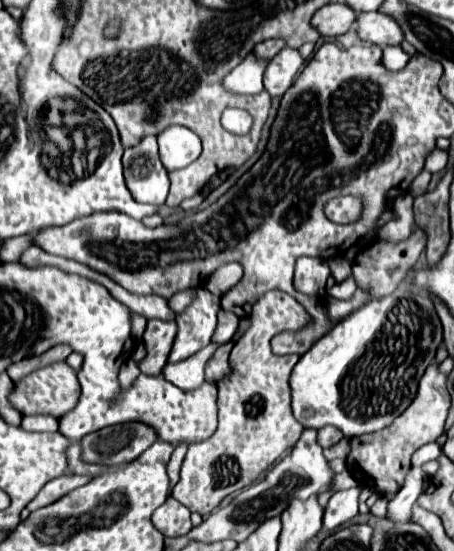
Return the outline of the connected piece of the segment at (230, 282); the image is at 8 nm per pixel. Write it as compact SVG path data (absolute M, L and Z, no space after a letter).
M232 262L226 266L220 266L204 284L204 288L208 288L208 292L212 292L214 296L222 296L228 288L232 288L238 280L242 278L242 266Z

